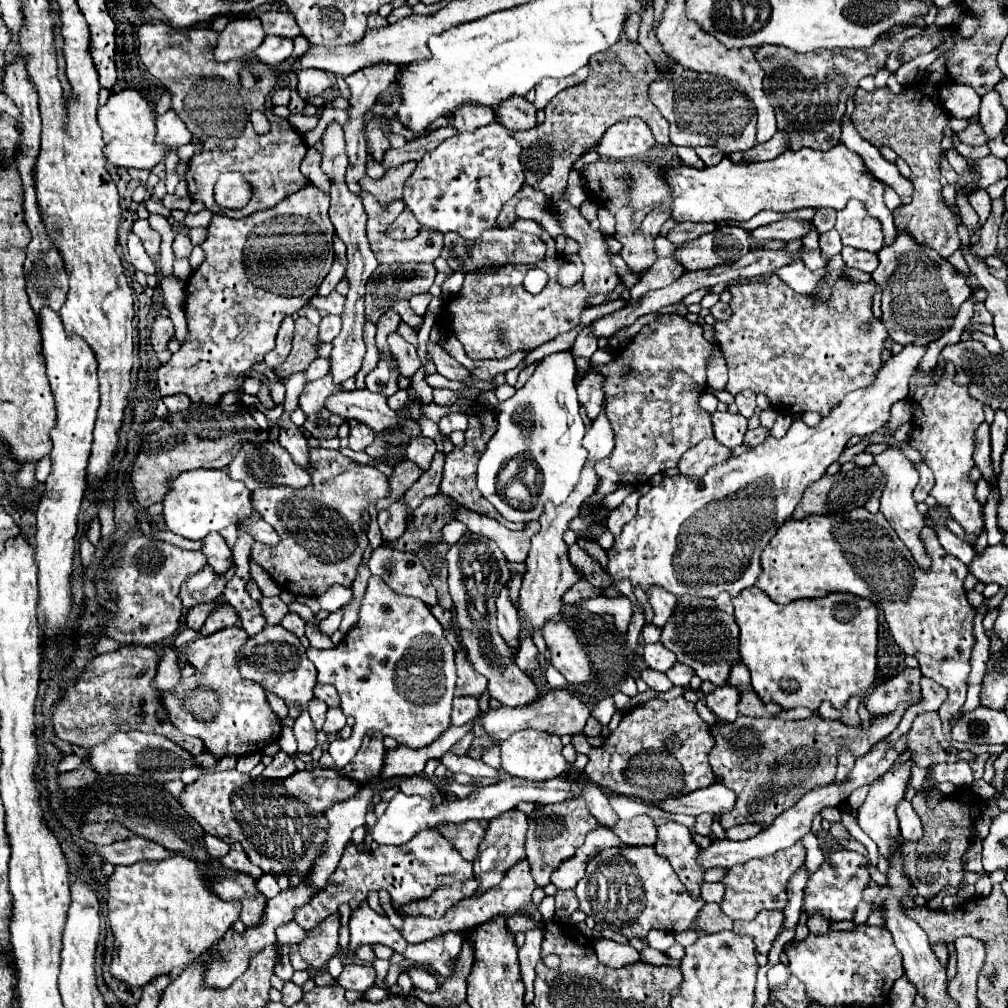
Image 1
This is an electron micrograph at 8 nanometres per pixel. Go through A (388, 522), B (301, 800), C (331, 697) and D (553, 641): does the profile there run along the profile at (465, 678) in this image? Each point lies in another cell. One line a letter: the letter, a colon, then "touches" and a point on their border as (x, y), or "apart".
A: apart
B: apart
C: apart
D: apart

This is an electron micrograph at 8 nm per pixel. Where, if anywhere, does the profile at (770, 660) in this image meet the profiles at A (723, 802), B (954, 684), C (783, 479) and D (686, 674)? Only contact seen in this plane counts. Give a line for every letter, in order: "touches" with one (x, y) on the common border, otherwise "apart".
A: apart
B: touches (817, 597)
C: touches (742, 589)
D: apart

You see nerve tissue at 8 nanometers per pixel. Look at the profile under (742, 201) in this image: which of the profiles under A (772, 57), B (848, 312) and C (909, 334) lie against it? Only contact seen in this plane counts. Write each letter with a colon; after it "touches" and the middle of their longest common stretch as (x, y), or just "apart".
A: touches (812, 148)
B: apart
C: touches (892, 242)

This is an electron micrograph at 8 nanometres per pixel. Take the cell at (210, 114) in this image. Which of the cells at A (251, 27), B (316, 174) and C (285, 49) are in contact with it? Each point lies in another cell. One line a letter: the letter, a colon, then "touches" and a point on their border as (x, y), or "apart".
A: touches (225, 61)
B: touches (300, 168)
C: touches (265, 64)

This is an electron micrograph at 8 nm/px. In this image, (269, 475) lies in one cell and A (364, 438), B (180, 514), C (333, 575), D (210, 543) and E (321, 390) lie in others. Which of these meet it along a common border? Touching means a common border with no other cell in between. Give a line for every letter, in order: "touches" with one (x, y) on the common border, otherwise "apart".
A: apart
B: touches (237, 480)
C: touches (288, 485)
D: apart
E: apart

